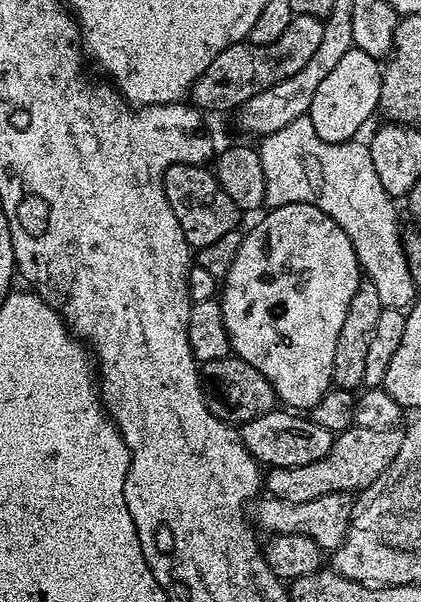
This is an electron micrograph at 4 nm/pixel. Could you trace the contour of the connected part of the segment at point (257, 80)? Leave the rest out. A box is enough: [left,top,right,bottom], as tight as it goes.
[188,16,322,112]

